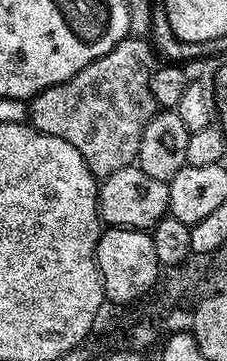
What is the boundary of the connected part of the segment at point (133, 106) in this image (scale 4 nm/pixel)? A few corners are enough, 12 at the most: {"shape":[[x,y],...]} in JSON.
{"shape":[[147,38],[29,99],[102,180],[139,157],[157,113]]}

